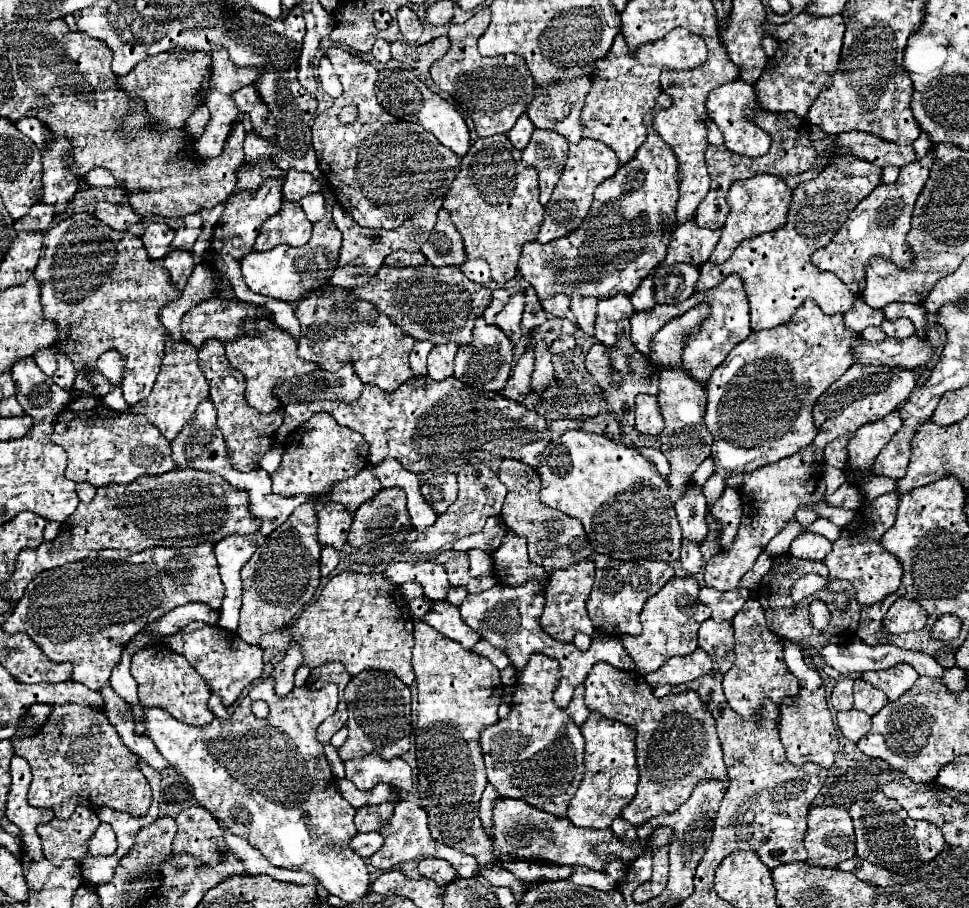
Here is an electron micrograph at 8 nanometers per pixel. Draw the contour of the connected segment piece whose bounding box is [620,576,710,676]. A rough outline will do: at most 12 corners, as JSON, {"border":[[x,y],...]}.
{"border":[[674,576],[624,634],[638,674],[698,648],[710,618],[696,578]]}

